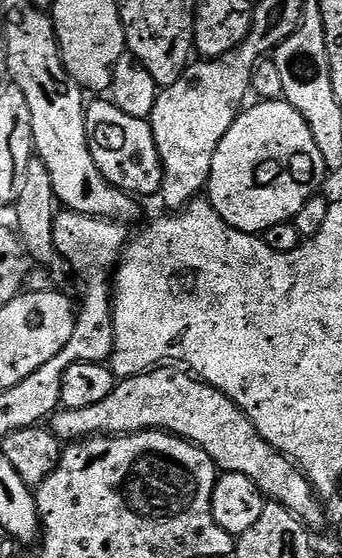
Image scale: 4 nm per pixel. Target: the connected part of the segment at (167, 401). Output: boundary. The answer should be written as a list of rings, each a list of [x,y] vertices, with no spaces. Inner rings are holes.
[[[159,367],[119,380],[112,395],[108,395],[108,399],[100,399],[96,407],[59,408],[52,418],[52,428],[63,443],[99,435],[142,433],[145,429],[174,433],[201,447],[222,473],[248,475],[269,500],[281,501],[311,530],[317,531],[326,525],[323,502],[310,486],[305,473],[291,458],[276,451],[276,447],[272,447],[259,435],[248,415],[236,402],[185,368]]]

